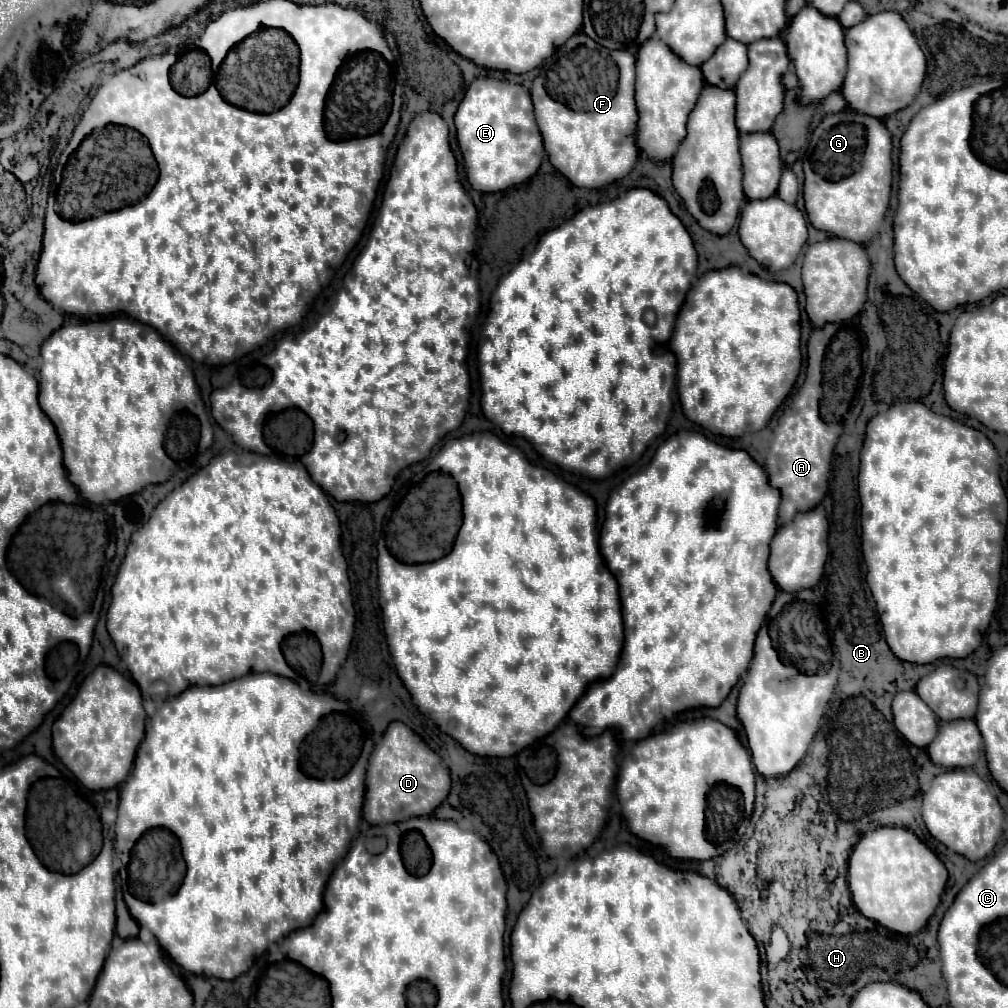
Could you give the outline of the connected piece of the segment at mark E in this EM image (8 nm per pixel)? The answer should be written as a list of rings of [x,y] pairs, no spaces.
[[[493,77],[475,79],[469,85],[457,109],[455,129],[457,129],[457,141],[459,141],[465,167],[467,167],[467,179],[479,191],[505,191],[511,185],[519,185],[527,181],[531,175],[535,175],[545,155],[543,139],[541,139],[541,133],[537,129],[535,115],[533,115],[533,103],[531,103],[529,89],[519,83],[511,83],[507,79],[493,79]]]

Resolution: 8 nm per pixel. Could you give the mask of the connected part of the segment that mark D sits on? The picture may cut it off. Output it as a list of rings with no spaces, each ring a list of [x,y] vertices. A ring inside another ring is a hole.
[[[393,721],[371,753],[363,817],[373,825],[397,823],[413,815],[431,815],[449,795],[451,775],[439,755],[405,723]]]

